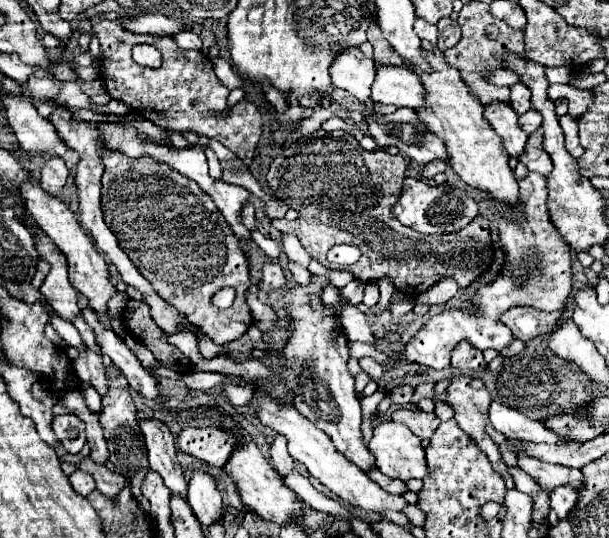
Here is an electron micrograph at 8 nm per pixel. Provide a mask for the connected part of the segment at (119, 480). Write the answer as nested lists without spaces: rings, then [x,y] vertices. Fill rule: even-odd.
[[[85,456],[85,458],[79,462],[79,470],[87,470],[87,472],[95,478],[97,490],[101,490],[105,496],[111,496],[111,498],[117,496],[117,492],[127,484],[125,476],[107,470],[107,468],[101,466],[99,462],[95,462],[91,456]]]

